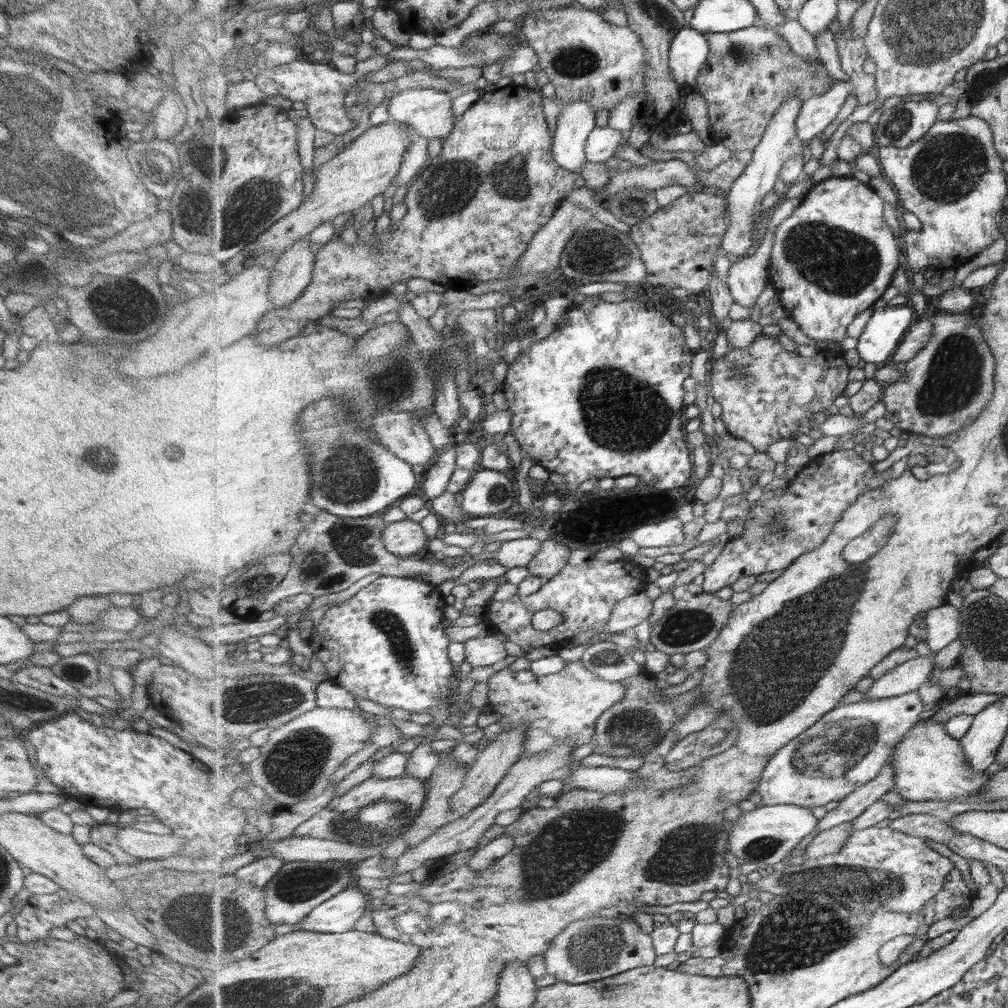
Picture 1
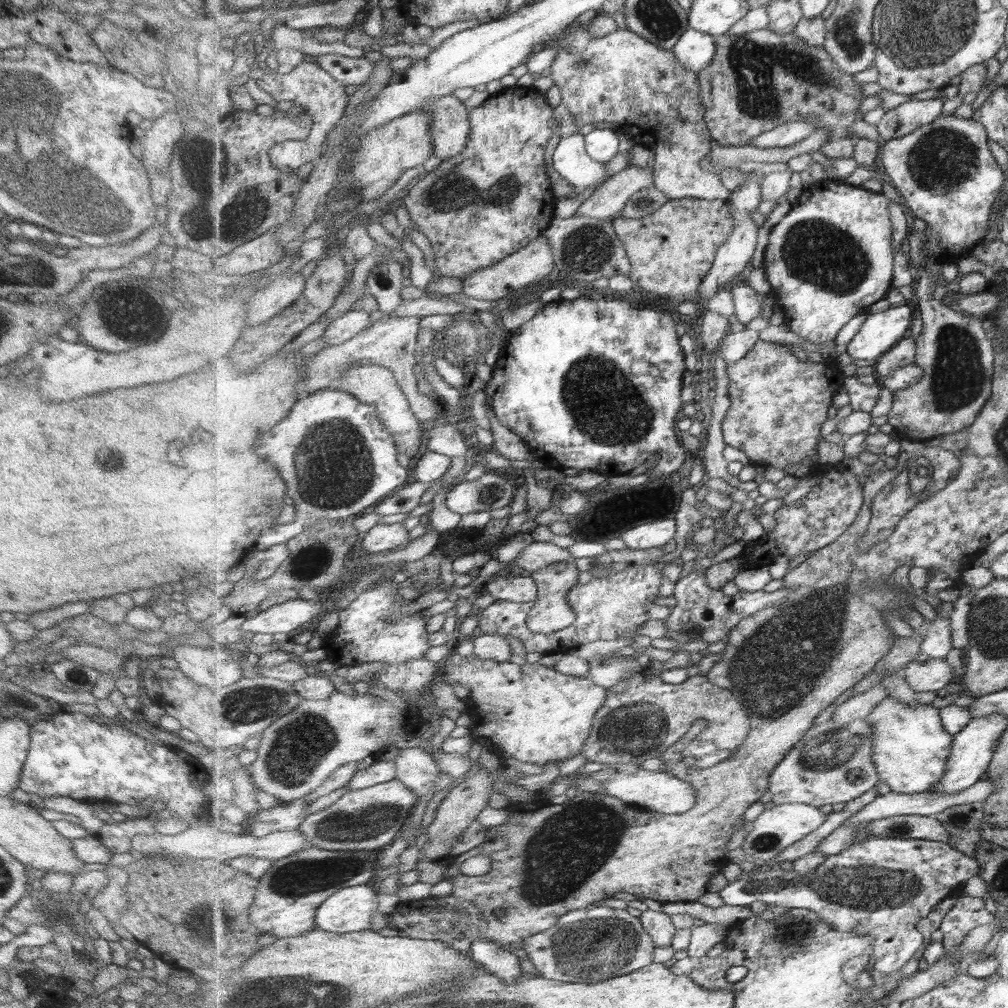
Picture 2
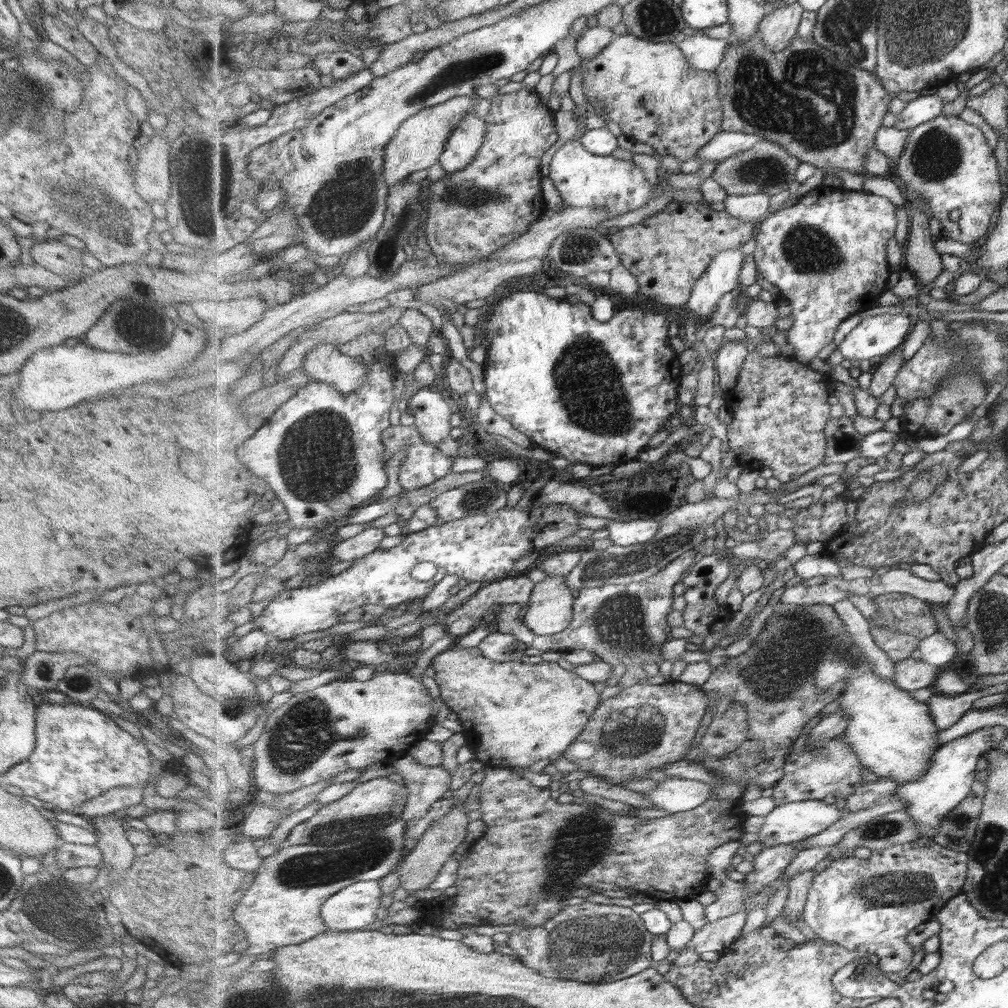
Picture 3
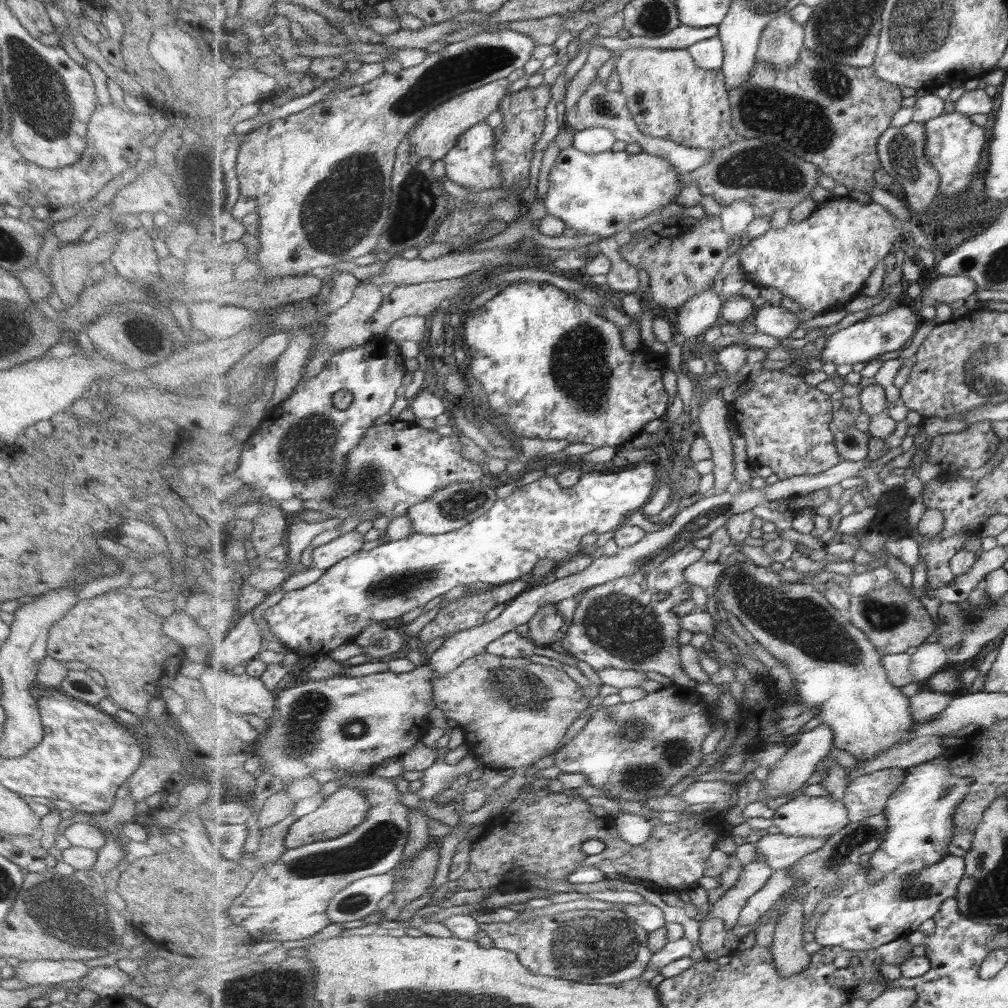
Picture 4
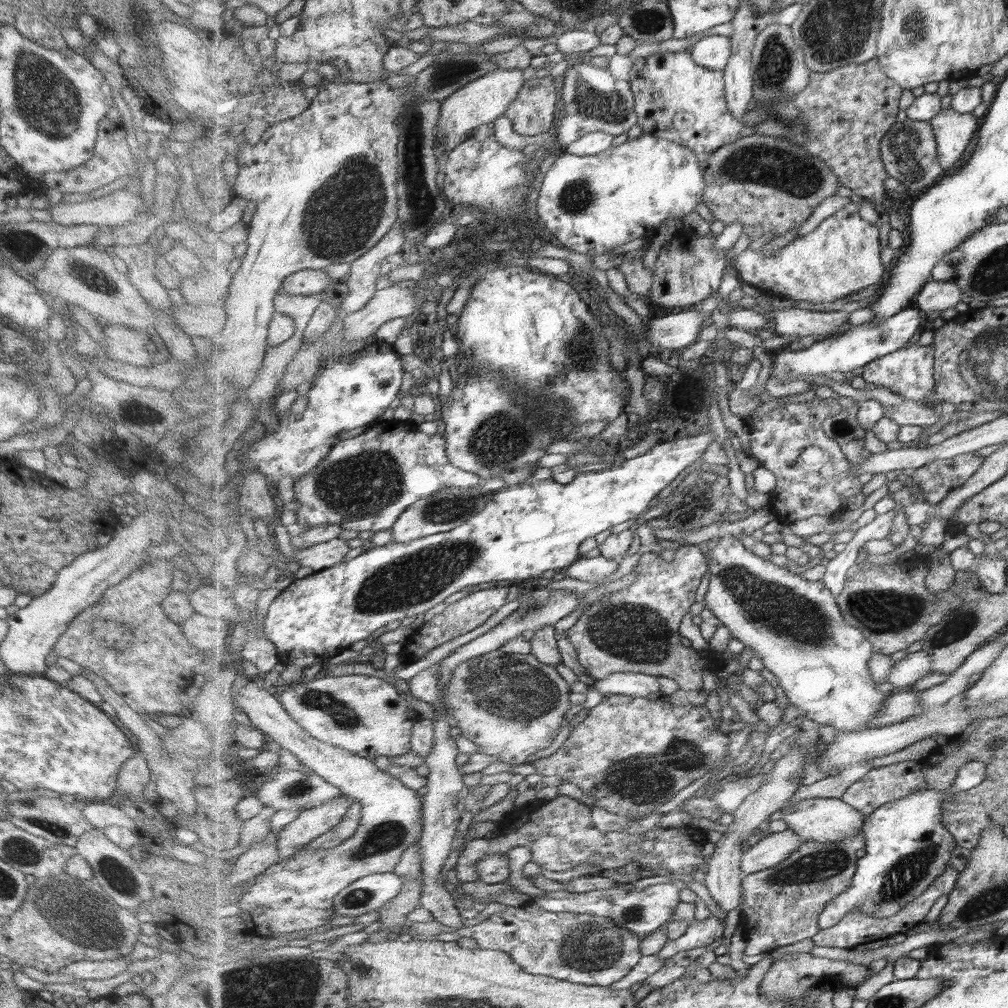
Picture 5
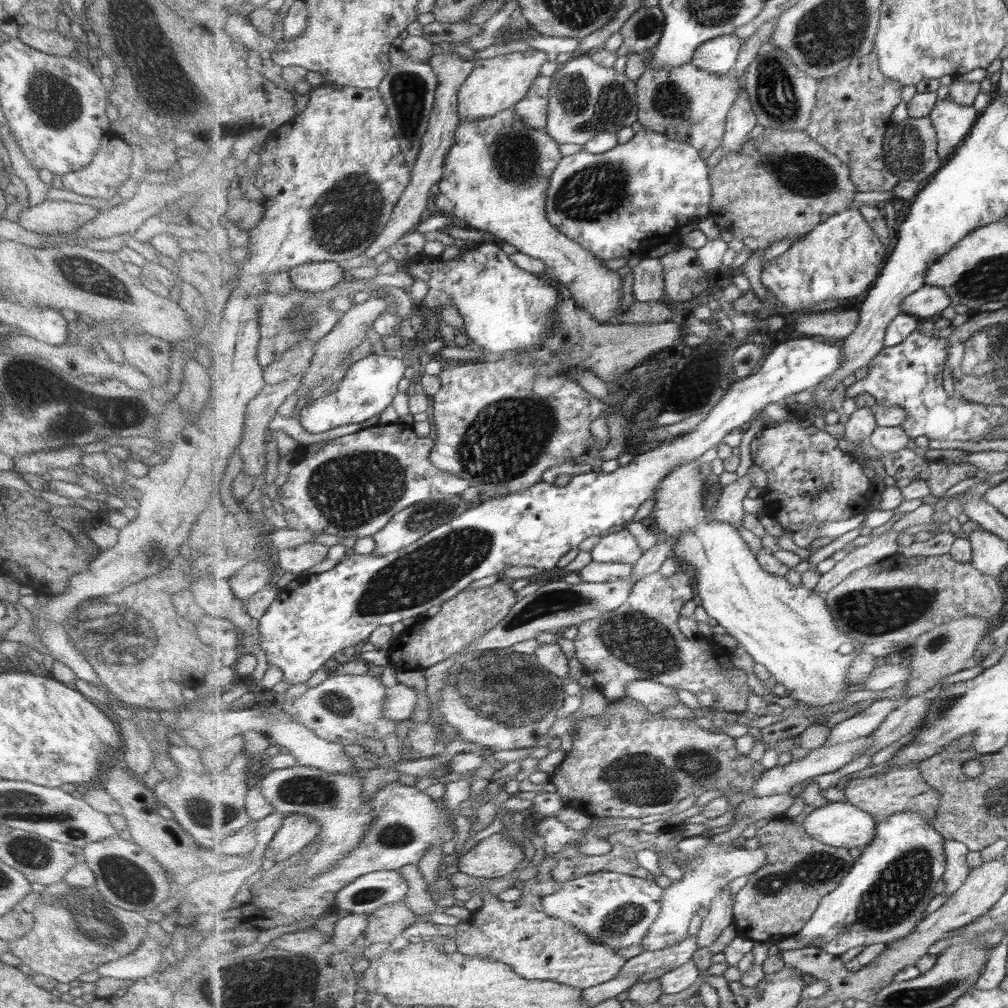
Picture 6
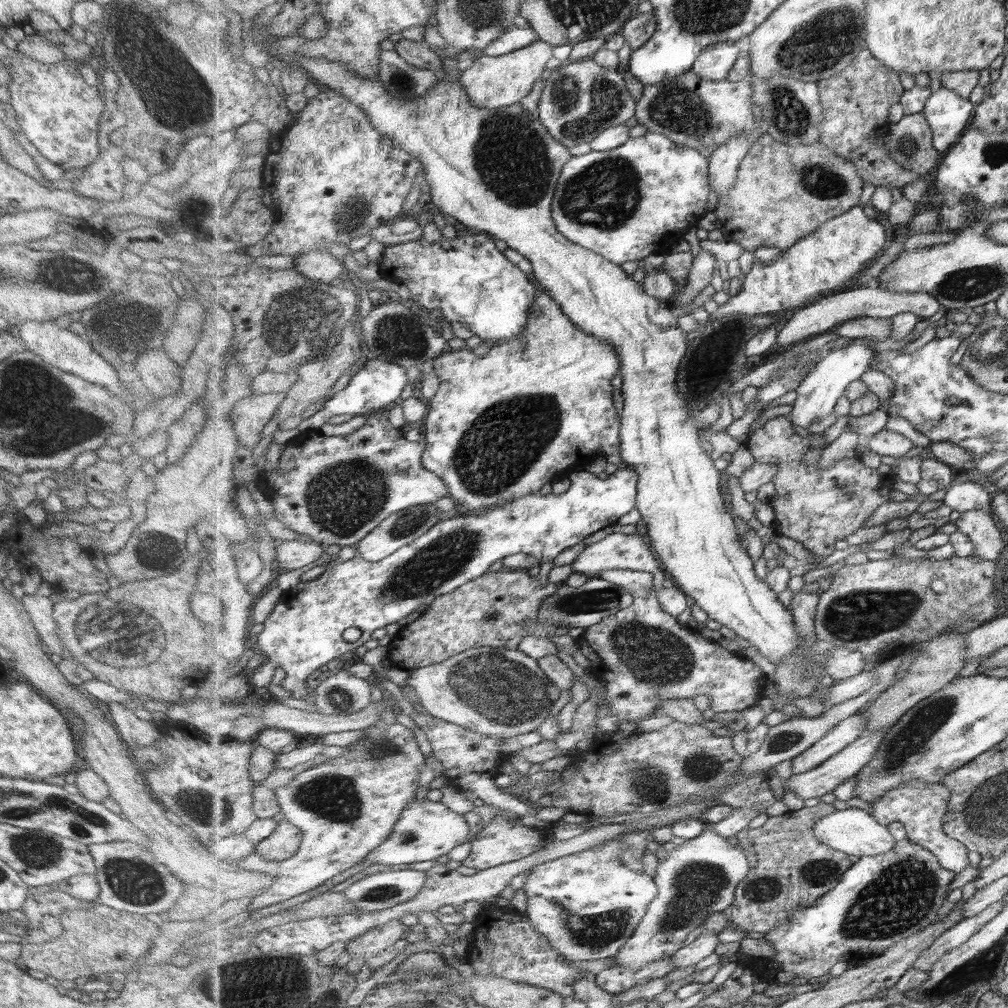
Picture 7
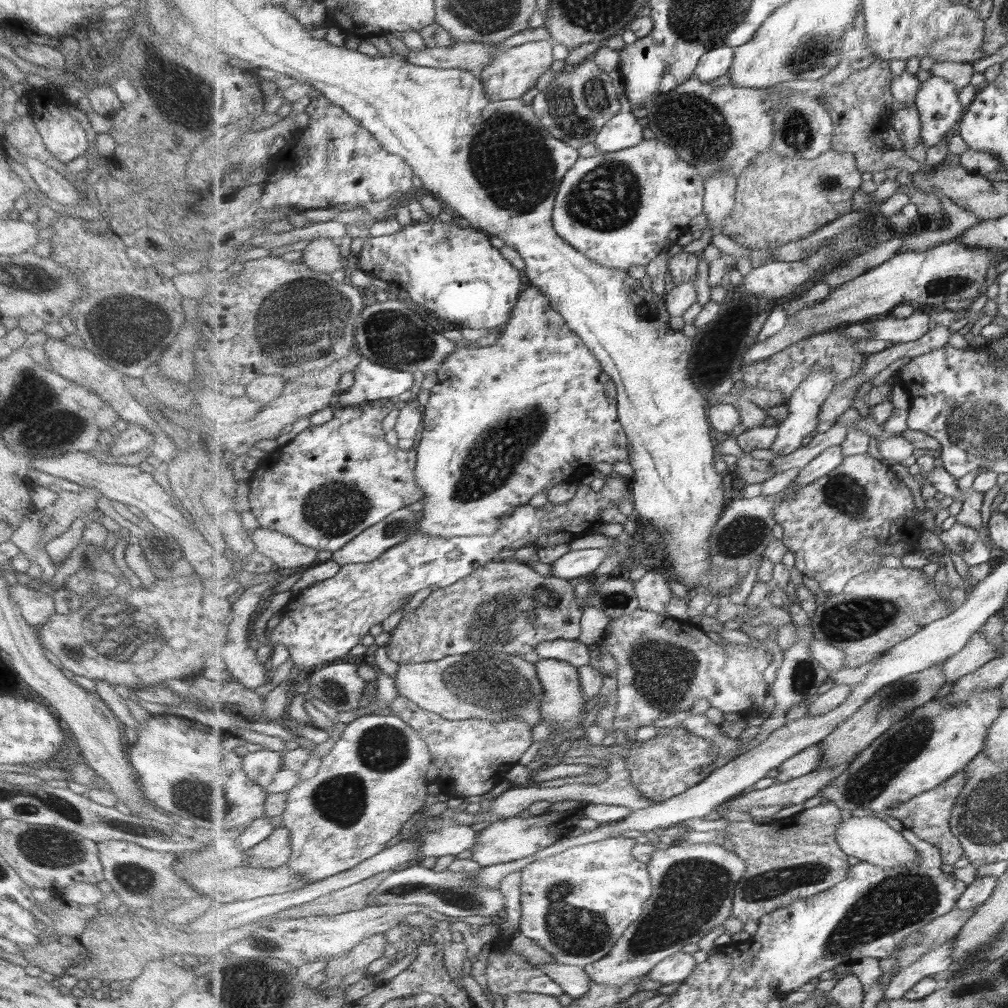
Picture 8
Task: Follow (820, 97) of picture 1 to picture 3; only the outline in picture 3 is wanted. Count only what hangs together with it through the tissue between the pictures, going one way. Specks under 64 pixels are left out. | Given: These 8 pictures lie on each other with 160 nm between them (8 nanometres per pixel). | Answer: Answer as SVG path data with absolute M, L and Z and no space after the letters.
M720 131L713 140L706 144L696 156L703 162L720 162L727 160L730 156L745 152L753 148L758 142L764 141L766 138L744 132L725 132Z

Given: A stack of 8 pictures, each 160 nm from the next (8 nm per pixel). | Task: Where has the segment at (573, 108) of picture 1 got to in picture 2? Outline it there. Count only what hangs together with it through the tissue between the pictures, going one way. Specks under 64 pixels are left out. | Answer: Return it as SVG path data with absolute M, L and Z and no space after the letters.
M577 132L567 138L560 139L553 153L552 164L554 170L557 171L563 179L566 179L569 184L572 184L577 193L583 192L583 190L587 190L587 188L591 188L591 186L597 187L609 179L603 163L595 160L588 153L586 148L586 136Z

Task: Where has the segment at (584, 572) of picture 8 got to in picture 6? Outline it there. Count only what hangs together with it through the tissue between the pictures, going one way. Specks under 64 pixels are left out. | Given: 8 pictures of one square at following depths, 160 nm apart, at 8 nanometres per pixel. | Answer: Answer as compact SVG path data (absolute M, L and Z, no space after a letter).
M626 528L605 535L590 551L592 561L620 562L632 565L645 553L646 551L641 550L641 546L639 546L637 536L633 536Z

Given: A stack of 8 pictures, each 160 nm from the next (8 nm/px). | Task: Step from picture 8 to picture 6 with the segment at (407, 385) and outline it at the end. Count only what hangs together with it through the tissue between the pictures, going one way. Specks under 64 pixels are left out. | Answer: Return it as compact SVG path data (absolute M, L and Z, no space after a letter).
M370 353L346 371L343 380L337 384L333 392L325 396L321 393L316 394L316 398L309 405L305 405L299 418L302 425L309 432L319 434L343 424L358 427L360 422L379 416L383 410L392 406L392 402L399 394L399 382L405 378L407 366L408 364L399 358Z

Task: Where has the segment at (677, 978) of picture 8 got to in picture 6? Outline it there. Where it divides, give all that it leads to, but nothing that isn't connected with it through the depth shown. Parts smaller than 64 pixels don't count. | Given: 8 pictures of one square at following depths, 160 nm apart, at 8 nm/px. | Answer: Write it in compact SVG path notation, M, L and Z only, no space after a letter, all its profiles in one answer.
M728 888L712 903L709 912L703 917L702 927L697 936L698 948L711 946L713 942L719 940L725 928L734 925L734 906L731 892Z

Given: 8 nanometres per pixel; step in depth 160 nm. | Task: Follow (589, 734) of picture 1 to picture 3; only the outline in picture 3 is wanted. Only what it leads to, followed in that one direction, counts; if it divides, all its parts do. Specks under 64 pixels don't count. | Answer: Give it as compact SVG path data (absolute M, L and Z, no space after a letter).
M457 647L446 649L431 660L434 680L439 686L441 700L454 712L473 748L489 748L493 756L501 756L505 766L528 767L537 760L557 760L585 730L591 715L601 705L601 694L593 681L585 680L575 671L565 670L556 662L537 664L522 661L497 662L486 657L480 648Z

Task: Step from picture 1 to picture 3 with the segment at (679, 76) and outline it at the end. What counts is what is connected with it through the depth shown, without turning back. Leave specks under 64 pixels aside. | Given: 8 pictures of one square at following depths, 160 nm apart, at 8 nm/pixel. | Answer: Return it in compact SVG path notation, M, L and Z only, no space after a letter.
M701 33L681 39L678 45L696 69L715 71L724 61L731 44L728 39L714 39Z

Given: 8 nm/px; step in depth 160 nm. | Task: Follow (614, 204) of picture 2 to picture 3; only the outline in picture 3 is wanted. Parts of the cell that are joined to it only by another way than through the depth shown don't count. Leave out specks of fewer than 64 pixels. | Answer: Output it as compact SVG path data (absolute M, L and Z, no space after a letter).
M583 206L581 208L575 208L575 207L569 207L563 211L560 211L559 213L555 211L547 211L539 220L537 220L536 223L532 224L532 227L529 228L527 232L524 232L519 238L516 238L513 240L512 243L506 244L502 249L499 249L497 252L494 252L490 257L487 257L486 260L481 260L481 261L489 261L489 260L504 260L505 262L519 262L520 260L531 260L532 258L543 258L545 259L546 257L549 257L549 248L553 246L553 243L555 242L555 239L560 235L563 234L564 232L569 232L570 230L576 230L576 228L584 228L584 227L591 227L594 228L599 224L599 222L603 222L605 219L613 218L617 214L614 214L614 212L610 212L610 210L606 210L606 208L589 208L588 206Z

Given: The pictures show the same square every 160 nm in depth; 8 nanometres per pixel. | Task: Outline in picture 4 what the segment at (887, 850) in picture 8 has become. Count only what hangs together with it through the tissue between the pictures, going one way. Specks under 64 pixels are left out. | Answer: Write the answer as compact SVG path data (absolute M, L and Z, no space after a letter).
M830 794L817 798L801 795L790 800L783 800L776 806L776 814L772 820L773 826L779 828L781 834L819 839L831 837L851 823L851 818L849 818L849 812L844 802L835 800Z

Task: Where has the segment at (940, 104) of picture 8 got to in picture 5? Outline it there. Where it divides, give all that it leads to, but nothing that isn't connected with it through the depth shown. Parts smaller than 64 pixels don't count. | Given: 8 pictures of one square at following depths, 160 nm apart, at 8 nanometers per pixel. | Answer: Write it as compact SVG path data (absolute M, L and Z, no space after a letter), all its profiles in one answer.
M953 108L941 110L930 121L936 134L938 159L941 166L946 170L957 170L957 160L963 158L967 152L971 140L980 130L981 119L973 114L961 114Z

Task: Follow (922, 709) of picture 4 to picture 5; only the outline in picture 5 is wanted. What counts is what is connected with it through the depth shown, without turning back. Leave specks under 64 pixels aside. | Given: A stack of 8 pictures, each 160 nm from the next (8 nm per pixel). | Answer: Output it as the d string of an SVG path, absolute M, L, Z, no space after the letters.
M894 691L872 720L872 726L892 726L906 721L911 716L915 717L915 714L922 712L922 706L919 704L920 696L921 692Z

